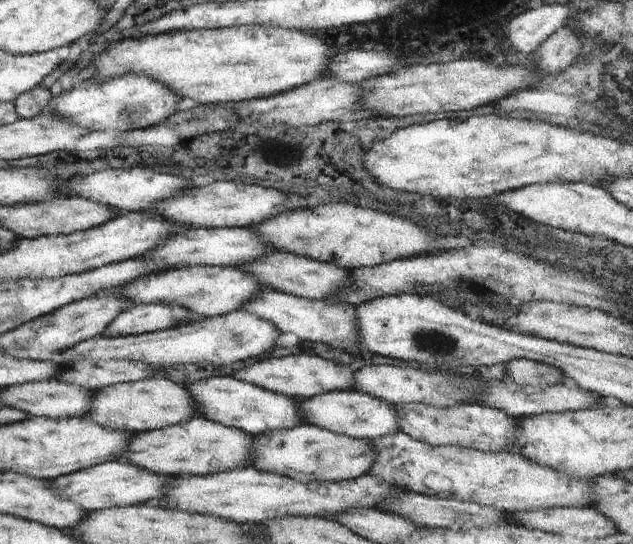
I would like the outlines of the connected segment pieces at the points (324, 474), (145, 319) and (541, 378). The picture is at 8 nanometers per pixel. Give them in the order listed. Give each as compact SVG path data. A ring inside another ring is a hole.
M302 422L292 428L270 430L268 434L254 435L256 446L252 454L252 467L261 472L272 472L281 476L309 482L341 482L368 475L374 468L378 450L370 441L354 439L324 428Z
M140 304L131 305L120 312L104 333L109 337L124 337L154 333L163 329L179 326L179 322L188 320L192 311L172 304Z
M512 359L505 363L507 375L519 386L543 387L560 383L564 372L546 363L530 359Z

